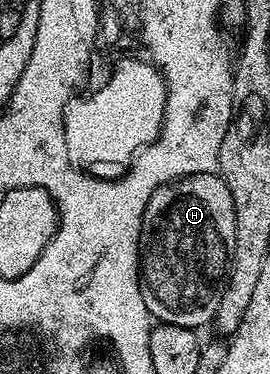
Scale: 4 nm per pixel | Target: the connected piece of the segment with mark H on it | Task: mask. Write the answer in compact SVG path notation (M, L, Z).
M218 173L178 178L168 186L158 186L153 196L149 196L149 204L143 213L139 287L145 296L145 308L149 308L156 323L168 322L192 328L200 328L206 322L207 325L214 323L217 304L221 304L231 271L234 231L233 196L229 196L229 188Z

